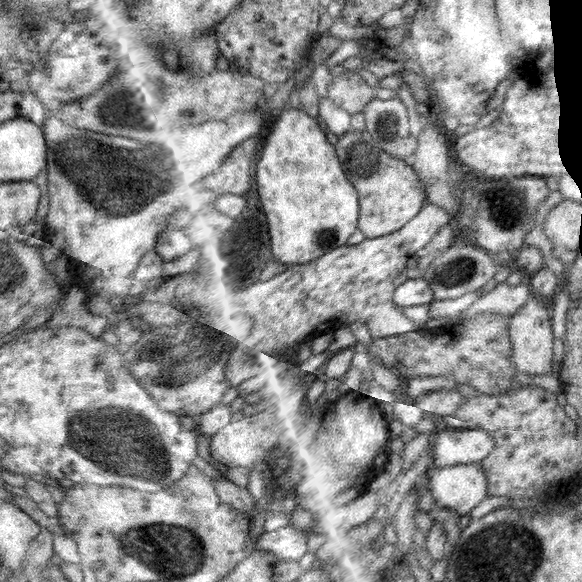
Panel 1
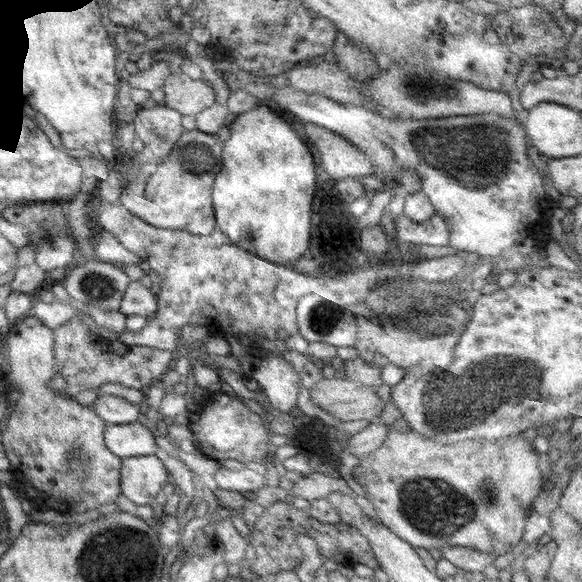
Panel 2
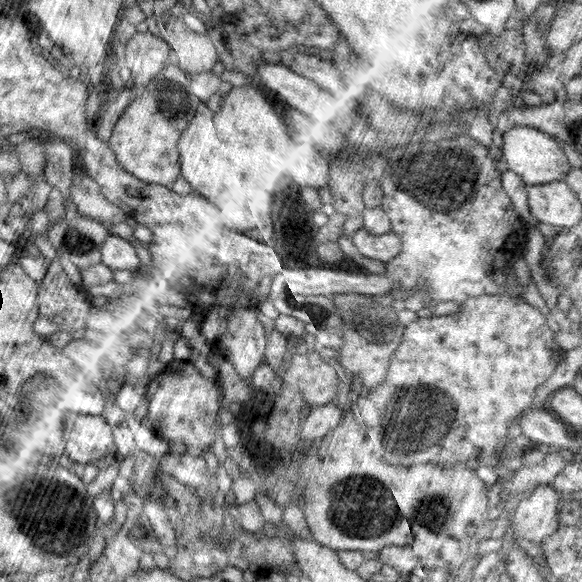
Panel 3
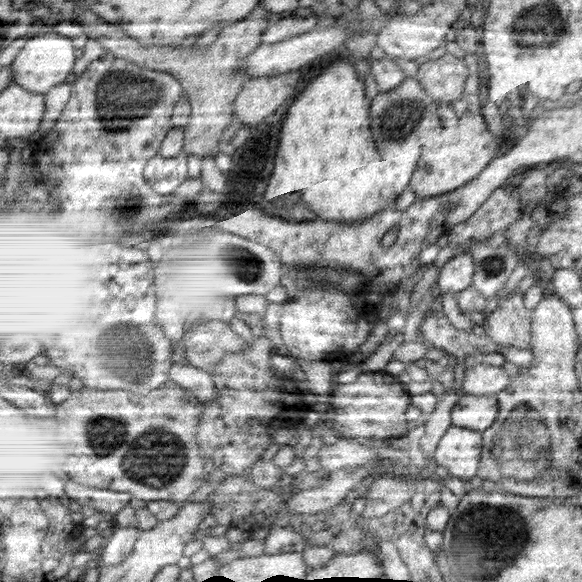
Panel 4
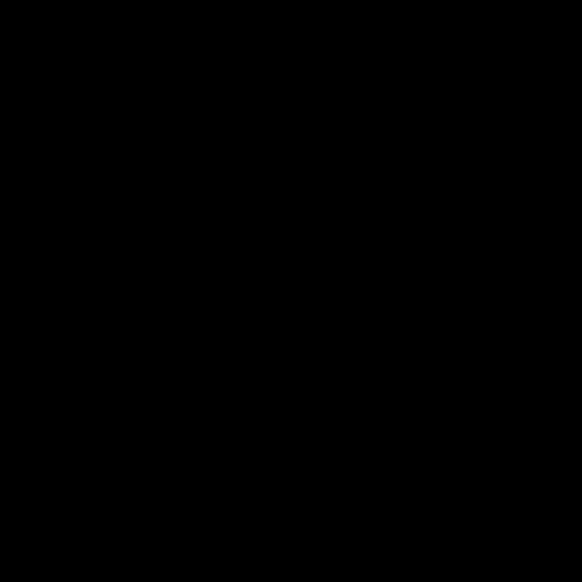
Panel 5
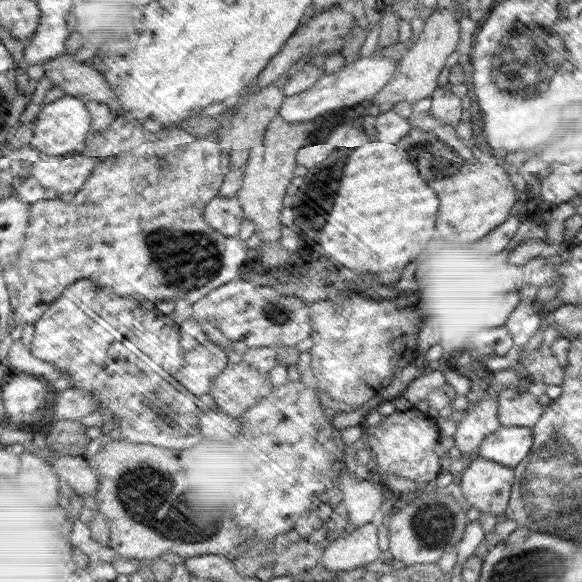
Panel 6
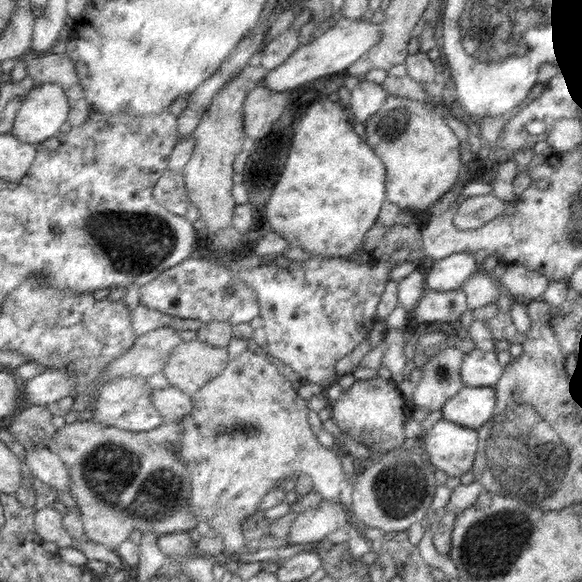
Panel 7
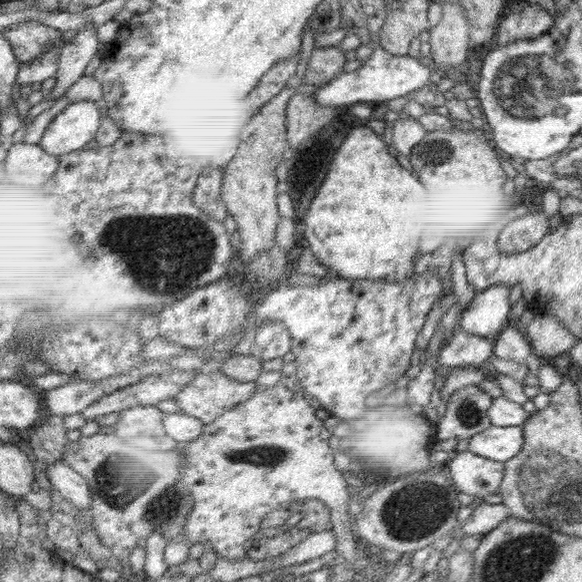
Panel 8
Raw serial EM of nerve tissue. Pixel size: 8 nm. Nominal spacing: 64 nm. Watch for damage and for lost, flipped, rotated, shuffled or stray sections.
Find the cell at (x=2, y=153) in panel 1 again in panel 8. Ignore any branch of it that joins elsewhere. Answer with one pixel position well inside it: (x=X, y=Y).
(x=74, y=129)

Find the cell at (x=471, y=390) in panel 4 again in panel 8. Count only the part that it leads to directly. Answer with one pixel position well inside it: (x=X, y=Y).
(x=508, y=414)

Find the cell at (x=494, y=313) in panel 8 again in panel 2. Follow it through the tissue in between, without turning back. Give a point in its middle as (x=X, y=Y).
(x=135, y=299)

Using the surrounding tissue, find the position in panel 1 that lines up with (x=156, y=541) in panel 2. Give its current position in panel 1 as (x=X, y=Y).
(x=452, y=556)

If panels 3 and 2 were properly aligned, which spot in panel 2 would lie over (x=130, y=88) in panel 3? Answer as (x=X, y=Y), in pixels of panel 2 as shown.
(x=149, y=158)

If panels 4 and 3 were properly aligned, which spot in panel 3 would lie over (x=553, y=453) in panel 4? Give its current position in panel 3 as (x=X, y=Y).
(x=9, y=408)

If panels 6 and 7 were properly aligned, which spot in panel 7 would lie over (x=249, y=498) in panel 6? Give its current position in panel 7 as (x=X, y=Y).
(x=214, y=476)

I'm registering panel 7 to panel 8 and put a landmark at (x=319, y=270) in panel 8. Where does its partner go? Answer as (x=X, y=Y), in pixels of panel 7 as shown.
(x=280, y=248)

